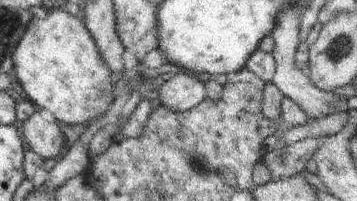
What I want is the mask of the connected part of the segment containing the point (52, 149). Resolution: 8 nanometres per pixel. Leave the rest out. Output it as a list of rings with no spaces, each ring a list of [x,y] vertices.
[[[37,110],[22,125],[23,140],[40,158],[44,160],[56,158],[66,141],[71,140],[67,135],[62,134],[59,125],[60,123],[45,111]]]

